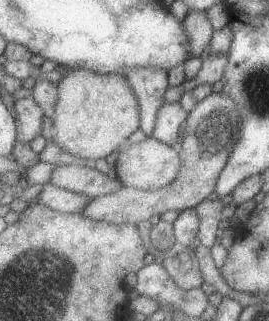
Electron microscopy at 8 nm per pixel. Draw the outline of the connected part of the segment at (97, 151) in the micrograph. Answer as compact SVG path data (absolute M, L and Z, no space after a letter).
M87 68L74 69L66 78L61 80L60 100L57 106L56 119L53 120L54 142L67 153L77 159L86 159L94 163L97 159L106 158L115 153L133 133L143 128L142 107L138 93L131 85L129 78L124 73L101 75Z

